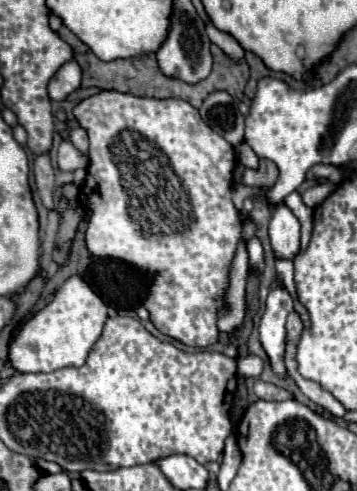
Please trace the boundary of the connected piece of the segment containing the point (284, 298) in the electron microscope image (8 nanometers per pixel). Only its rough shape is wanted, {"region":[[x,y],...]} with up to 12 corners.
{"region":[[276,280],[260,322],[260,342],[276,376],[284,366],[286,316],[294,310]]}

